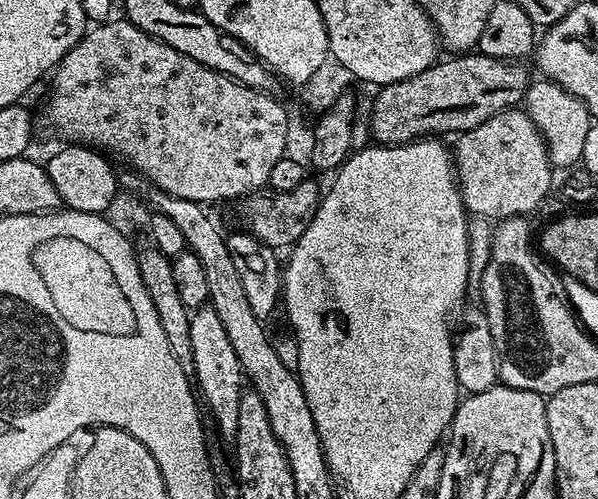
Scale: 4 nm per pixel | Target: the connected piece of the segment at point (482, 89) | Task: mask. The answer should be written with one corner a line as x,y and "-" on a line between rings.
471,50
465,54
454,54
445,60
439,59
428,70
412,74
400,82
383,84
374,96
374,105
370,108
370,132
379,145
410,144
423,138
446,138
449,132
461,134
488,122
496,114
523,103
526,87
530,85
532,73
525,68
525,63
517,60
501,60
485,56
484,53

